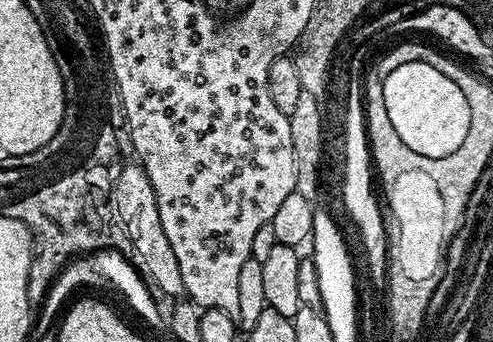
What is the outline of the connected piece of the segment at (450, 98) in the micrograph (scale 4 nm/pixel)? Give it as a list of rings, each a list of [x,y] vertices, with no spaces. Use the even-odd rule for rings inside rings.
[[[405,63],[386,75],[384,93],[388,96],[388,112],[396,121],[399,137],[408,141],[406,147],[420,149],[420,153],[446,151],[463,136],[466,128],[466,106],[458,95],[454,77],[436,72],[427,63]]]

